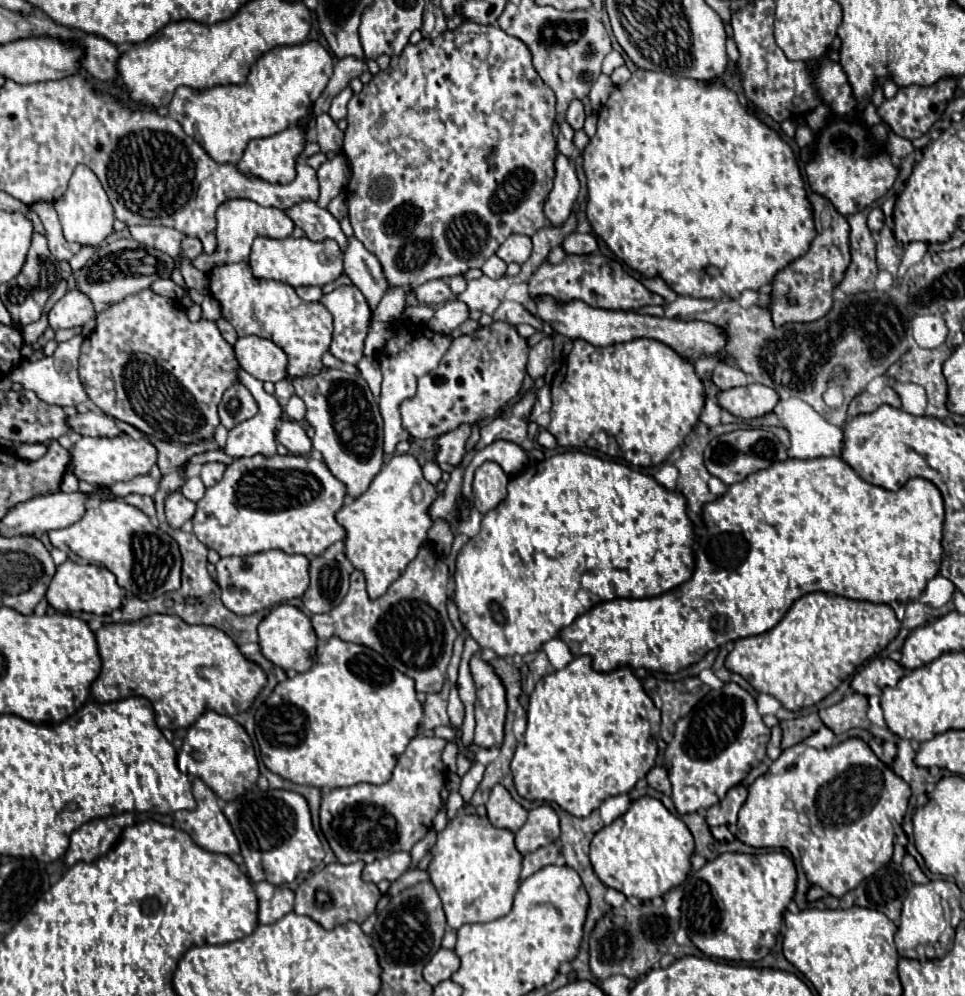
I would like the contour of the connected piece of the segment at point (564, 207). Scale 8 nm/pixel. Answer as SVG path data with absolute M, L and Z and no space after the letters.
M557 153L553 189L545 201L545 217L551 221L551 225L561 225L569 217L577 195L579 195L579 179L575 167L571 165L569 157Z

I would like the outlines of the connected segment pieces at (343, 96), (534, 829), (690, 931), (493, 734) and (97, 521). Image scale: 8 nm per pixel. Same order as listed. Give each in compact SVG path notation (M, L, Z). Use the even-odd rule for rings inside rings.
M347 87L347 89L343 89L343 91L333 99L331 109L329 109L329 115L331 115L333 121L339 121L339 119L345 119L345 117L347 117L347 103L349 103L351 97L353 97L353 93L351 93L351 89Z
M541 805L529 811L525 825L515 833L515 847L521 855L529 855L539 847L559 839L559 817L551 805Z
M781 851L763 855L723 853L707 861L685 881L681 927L707 957L747 963L759 961L775 945L783 913L795 893L795 881L795 863Z
M473 657L471 675L477 689L475 701L475 739L473 743L483 749L499 749L503 743L503 723L505 723L505 689L493 667L479 657Z
M109 499L101 501L97 507L89 507L73 525L51 531L49 539L53 547L65 551L73 563L109 569L117 577L119 587L131 591L139 599L147 601L175 591L181 585L181 553L177 543L165 531L153 527L141 509L123 499Z

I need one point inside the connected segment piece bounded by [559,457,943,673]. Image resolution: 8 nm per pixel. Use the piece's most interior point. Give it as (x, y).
(796, 527)

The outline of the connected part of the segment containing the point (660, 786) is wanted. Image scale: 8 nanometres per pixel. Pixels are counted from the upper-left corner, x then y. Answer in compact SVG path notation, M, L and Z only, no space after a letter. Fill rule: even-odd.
M655 767L655 769L651 769L651 773L647 775L647 781L649 781L649 785L653 787L653 789L657 789L657 791L667 791L667 771L663 769L663 767Z

